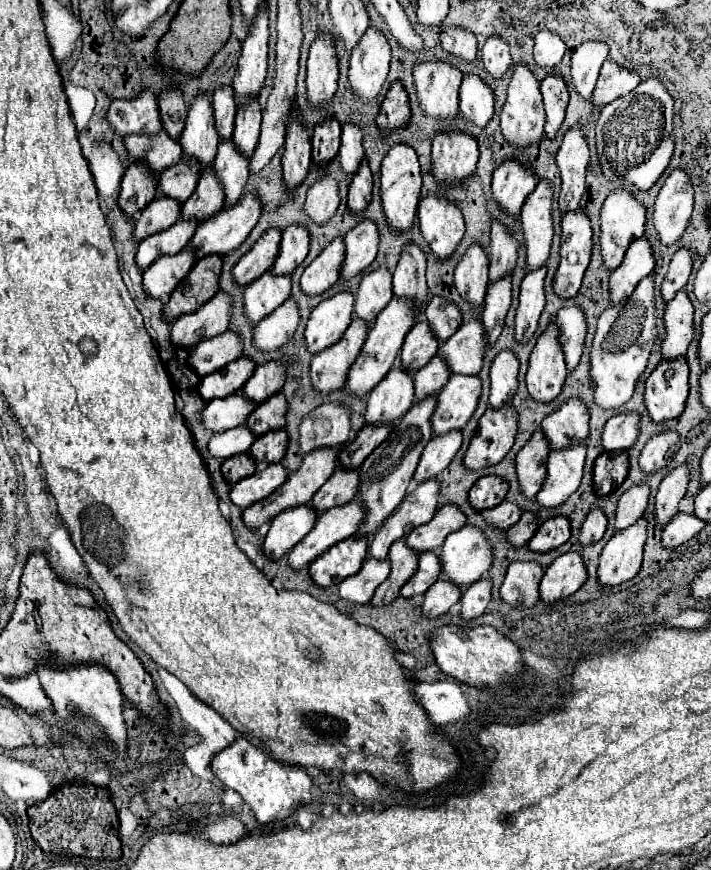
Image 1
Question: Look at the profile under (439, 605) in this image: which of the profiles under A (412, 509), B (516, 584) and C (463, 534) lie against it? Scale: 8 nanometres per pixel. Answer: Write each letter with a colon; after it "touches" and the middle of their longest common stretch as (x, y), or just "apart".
A: apart
B: apart
C: touches (454, 582)

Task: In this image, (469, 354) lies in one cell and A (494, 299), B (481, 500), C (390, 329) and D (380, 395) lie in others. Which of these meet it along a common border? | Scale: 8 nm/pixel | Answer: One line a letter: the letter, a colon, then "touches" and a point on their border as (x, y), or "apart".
A: touches (484, 333)
B: apart
C: apart
D: apart

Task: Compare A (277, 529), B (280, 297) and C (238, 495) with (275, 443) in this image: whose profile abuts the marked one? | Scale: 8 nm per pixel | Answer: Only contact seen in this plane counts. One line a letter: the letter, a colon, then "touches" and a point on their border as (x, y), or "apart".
A: apart
B: apart
C: touches (268, 463)

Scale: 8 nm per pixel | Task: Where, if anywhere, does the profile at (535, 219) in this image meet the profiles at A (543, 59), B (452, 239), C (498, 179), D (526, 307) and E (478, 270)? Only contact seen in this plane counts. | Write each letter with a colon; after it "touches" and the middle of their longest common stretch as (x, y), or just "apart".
A: apart
B: apart
C: touches (525, 200)
D: touches (536, 269)
E: apart

